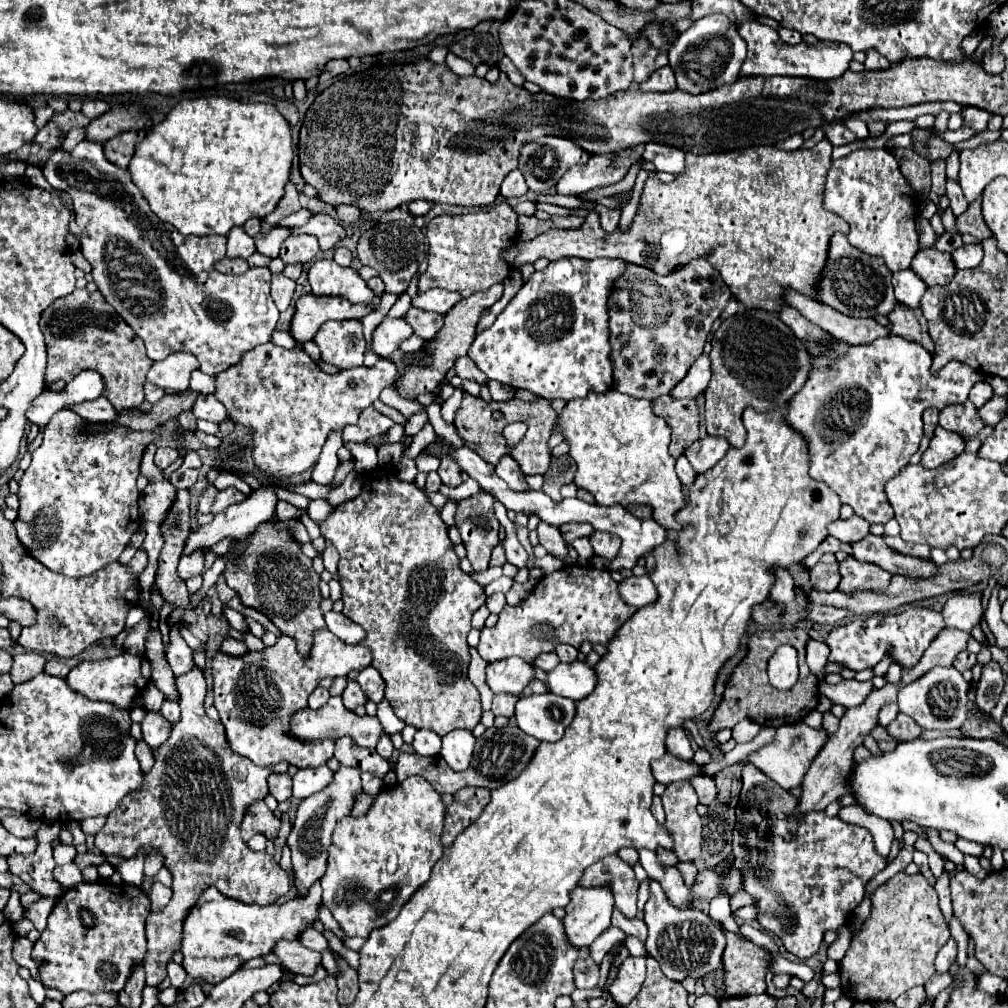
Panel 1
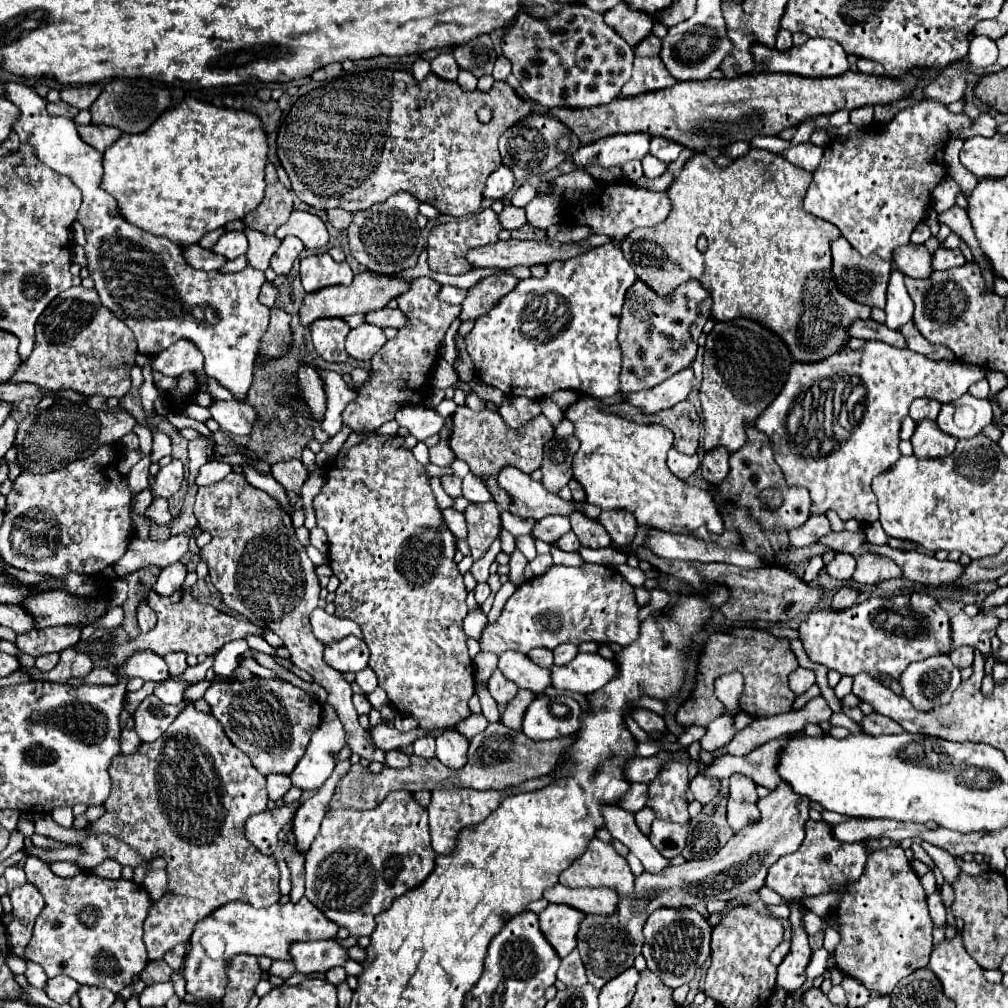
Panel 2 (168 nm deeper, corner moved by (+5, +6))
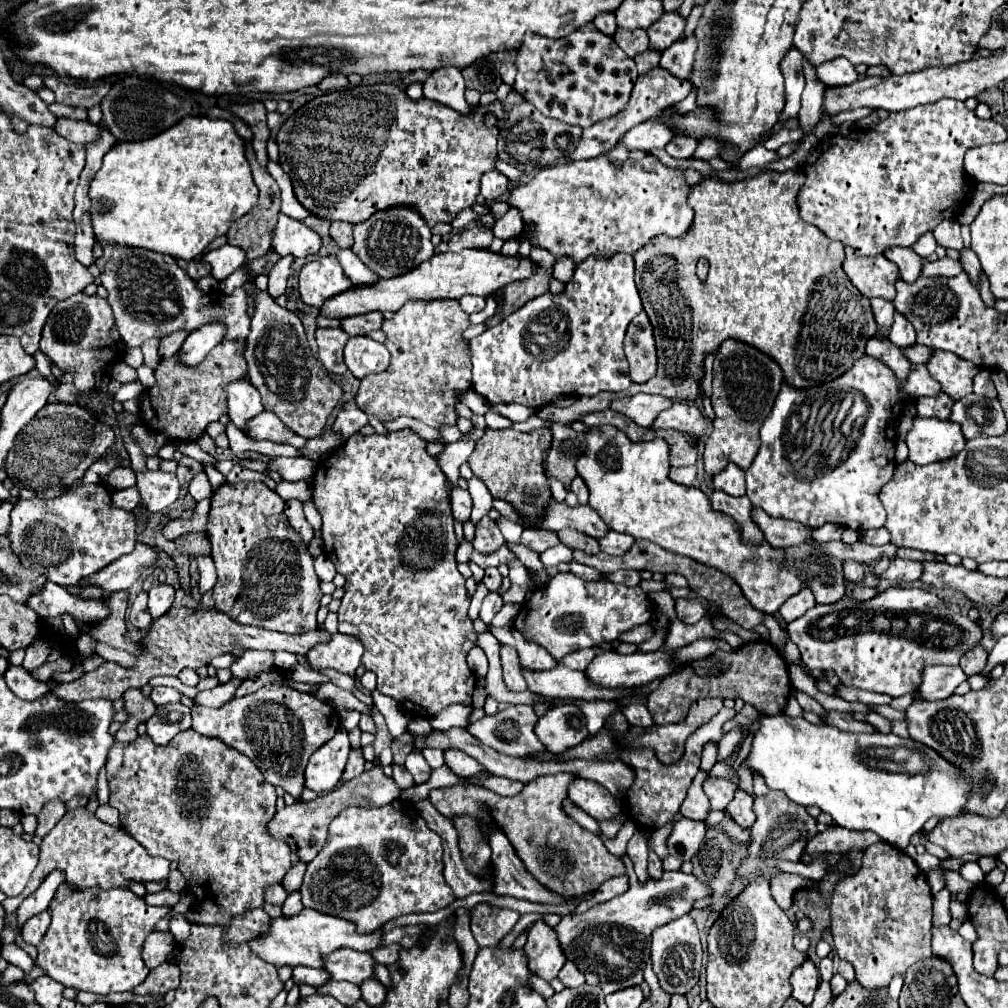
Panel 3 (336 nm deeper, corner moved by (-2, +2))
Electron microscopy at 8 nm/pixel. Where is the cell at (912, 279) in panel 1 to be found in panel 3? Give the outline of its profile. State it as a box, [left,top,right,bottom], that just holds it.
[888,312,916,348]

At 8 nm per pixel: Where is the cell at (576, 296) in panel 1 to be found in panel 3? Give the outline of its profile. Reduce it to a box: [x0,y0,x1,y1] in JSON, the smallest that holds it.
[472,252,642,410]

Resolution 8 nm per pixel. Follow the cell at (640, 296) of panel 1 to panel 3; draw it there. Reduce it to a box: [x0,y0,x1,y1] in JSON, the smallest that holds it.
[624,310,658,382]

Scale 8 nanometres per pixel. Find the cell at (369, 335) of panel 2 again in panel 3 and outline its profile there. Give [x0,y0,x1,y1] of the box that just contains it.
[344,336,390,378]

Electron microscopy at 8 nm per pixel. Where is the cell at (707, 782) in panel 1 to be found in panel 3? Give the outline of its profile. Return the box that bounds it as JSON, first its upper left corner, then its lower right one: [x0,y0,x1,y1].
[704,778,734,810]

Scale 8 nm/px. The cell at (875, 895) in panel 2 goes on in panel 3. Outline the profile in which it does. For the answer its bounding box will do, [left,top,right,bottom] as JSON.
[830,842,932,990]

